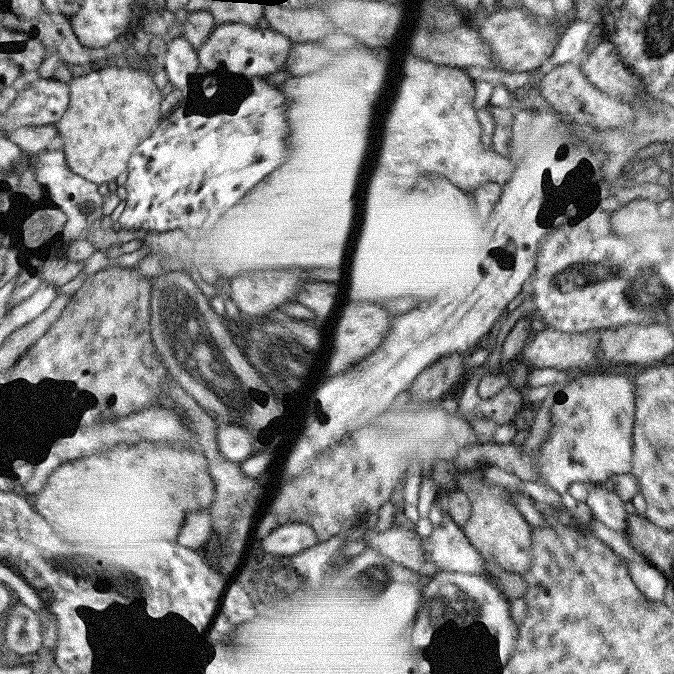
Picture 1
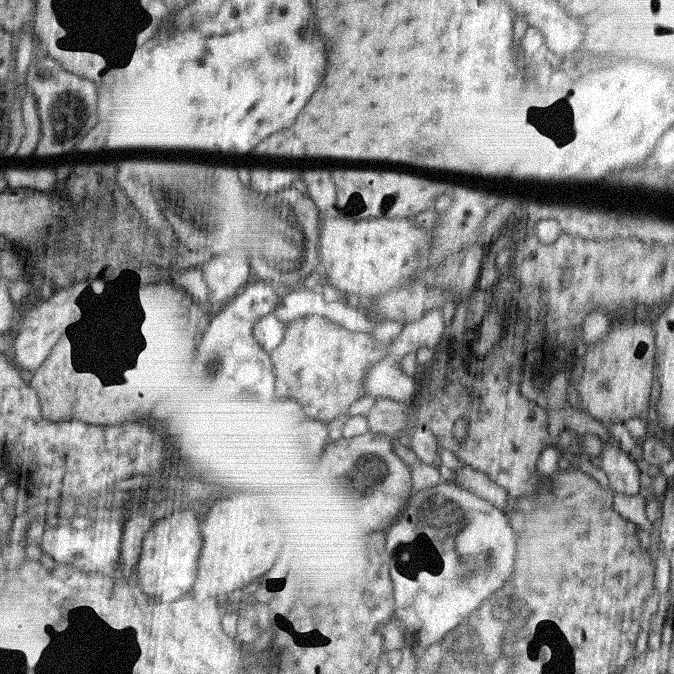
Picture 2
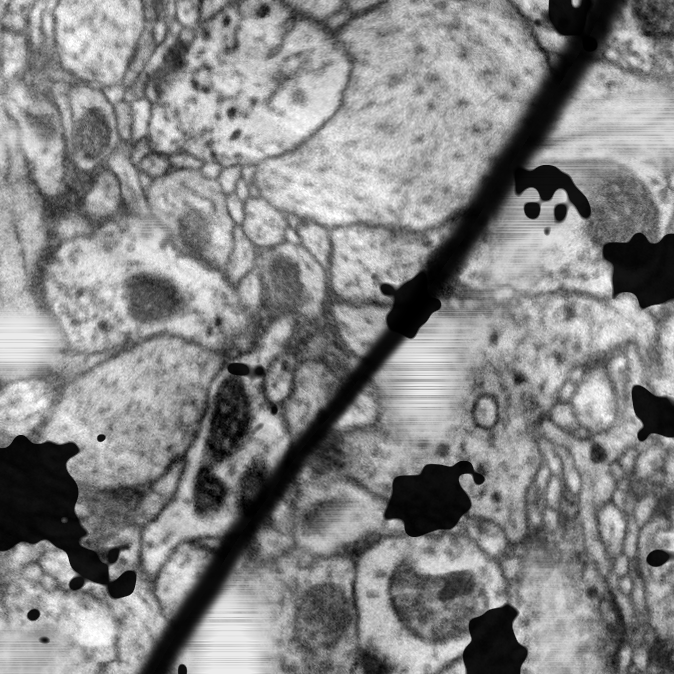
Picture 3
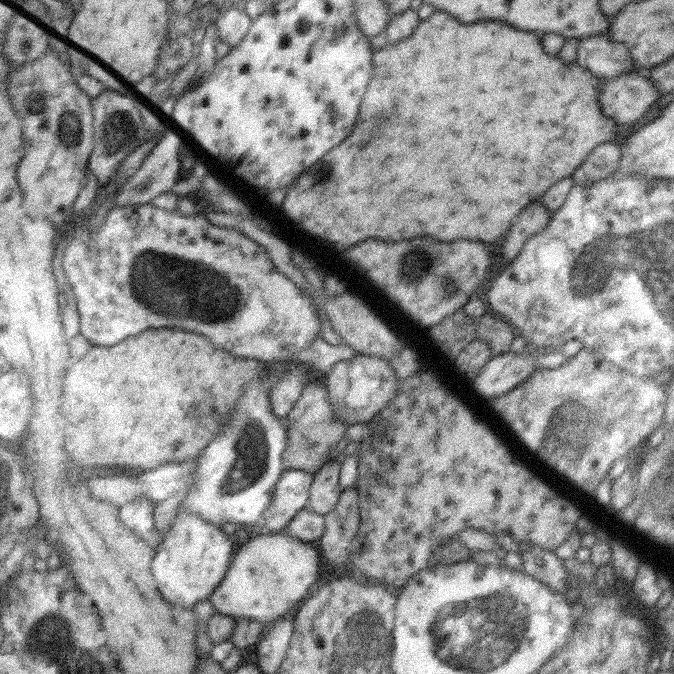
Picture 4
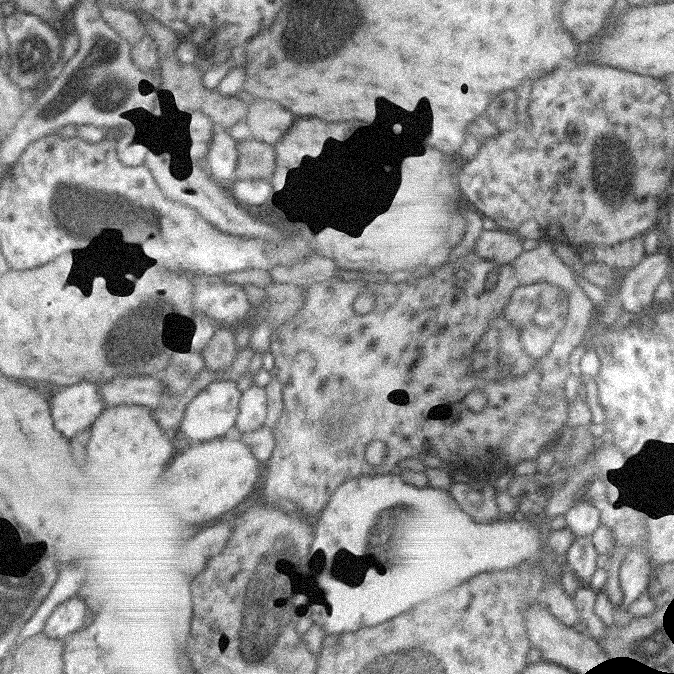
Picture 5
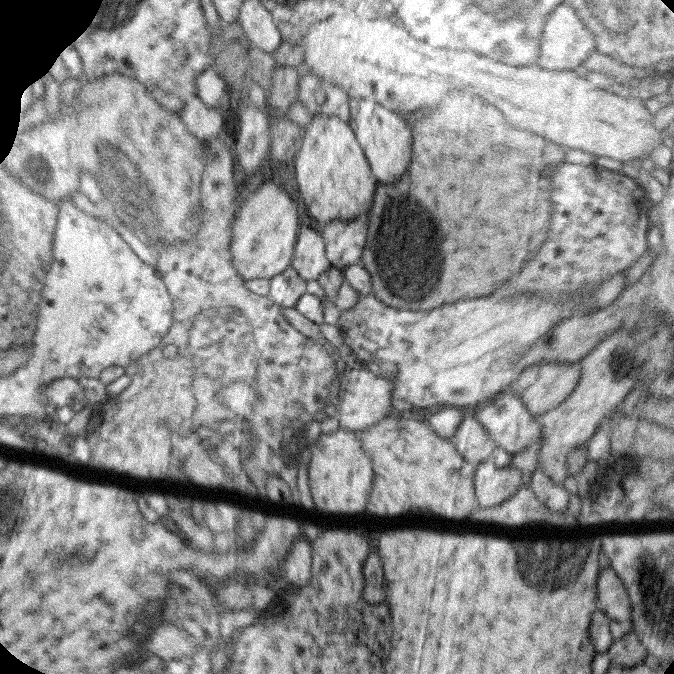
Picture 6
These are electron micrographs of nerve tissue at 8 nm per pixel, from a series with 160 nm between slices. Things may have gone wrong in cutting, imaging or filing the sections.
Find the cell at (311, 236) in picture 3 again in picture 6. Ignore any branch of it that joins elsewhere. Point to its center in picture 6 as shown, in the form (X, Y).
(493, 486)

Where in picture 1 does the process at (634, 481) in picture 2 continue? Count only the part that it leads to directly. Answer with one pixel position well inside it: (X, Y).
(606, 506)

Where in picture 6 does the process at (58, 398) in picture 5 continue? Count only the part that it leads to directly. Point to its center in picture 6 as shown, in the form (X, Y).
(386, 144)

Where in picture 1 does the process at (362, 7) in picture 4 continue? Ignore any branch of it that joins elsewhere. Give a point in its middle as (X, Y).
(237, 50)

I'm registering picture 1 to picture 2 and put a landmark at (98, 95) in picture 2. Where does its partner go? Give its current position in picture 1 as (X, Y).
(111, 186)

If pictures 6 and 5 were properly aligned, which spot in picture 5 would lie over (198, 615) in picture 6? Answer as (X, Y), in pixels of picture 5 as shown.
(614, 277)

